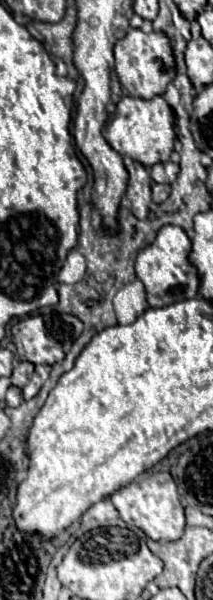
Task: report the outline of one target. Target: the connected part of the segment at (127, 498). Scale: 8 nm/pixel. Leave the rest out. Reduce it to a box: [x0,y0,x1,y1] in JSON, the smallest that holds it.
[110,471,184,541]

